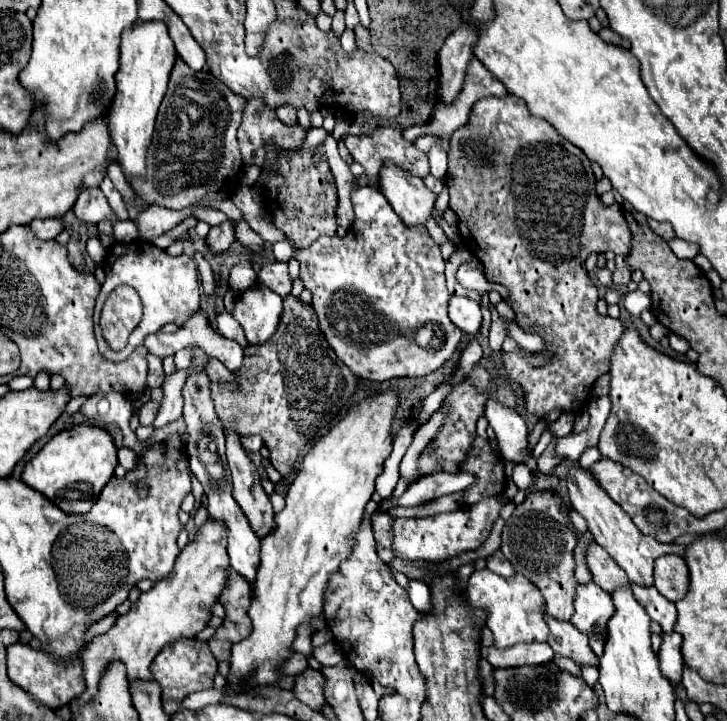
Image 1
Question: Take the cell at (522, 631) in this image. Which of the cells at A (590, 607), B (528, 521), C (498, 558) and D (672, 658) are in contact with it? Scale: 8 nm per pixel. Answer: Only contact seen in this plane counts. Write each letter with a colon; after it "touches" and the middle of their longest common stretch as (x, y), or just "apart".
A: apart
B: touches (536, 586)
C: touches (499, 574)
D: apart

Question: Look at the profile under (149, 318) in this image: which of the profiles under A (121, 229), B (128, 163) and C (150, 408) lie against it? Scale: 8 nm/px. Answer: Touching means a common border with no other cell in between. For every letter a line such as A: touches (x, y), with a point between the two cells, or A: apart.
A: touches (127, 242)
B: apart
C: apart

